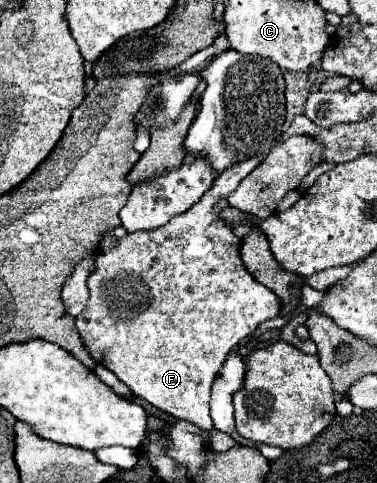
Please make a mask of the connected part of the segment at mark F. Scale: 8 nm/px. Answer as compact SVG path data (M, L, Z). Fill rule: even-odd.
M257 155L235 163L215 179L213 187L191 207L191 211L185 211L185 215L177 215L165 227L153 231L129 233L119 239L113 249L99 253L95 259L95 271L87 279L91 291L89 305L77 317L81 341L99 365L113 371L137 397L181 421L201 427L203 431L213 429L209 415L211 383L229 351L239 345L241 339L249 337L263 321L279 317L283 307L281 299L269 287L257 283L257 279L245 269L239 259L241 239L235 237L229 225L217 219L221 207L227 207L225 197L237 189L239 181L263 159L265 155Z

